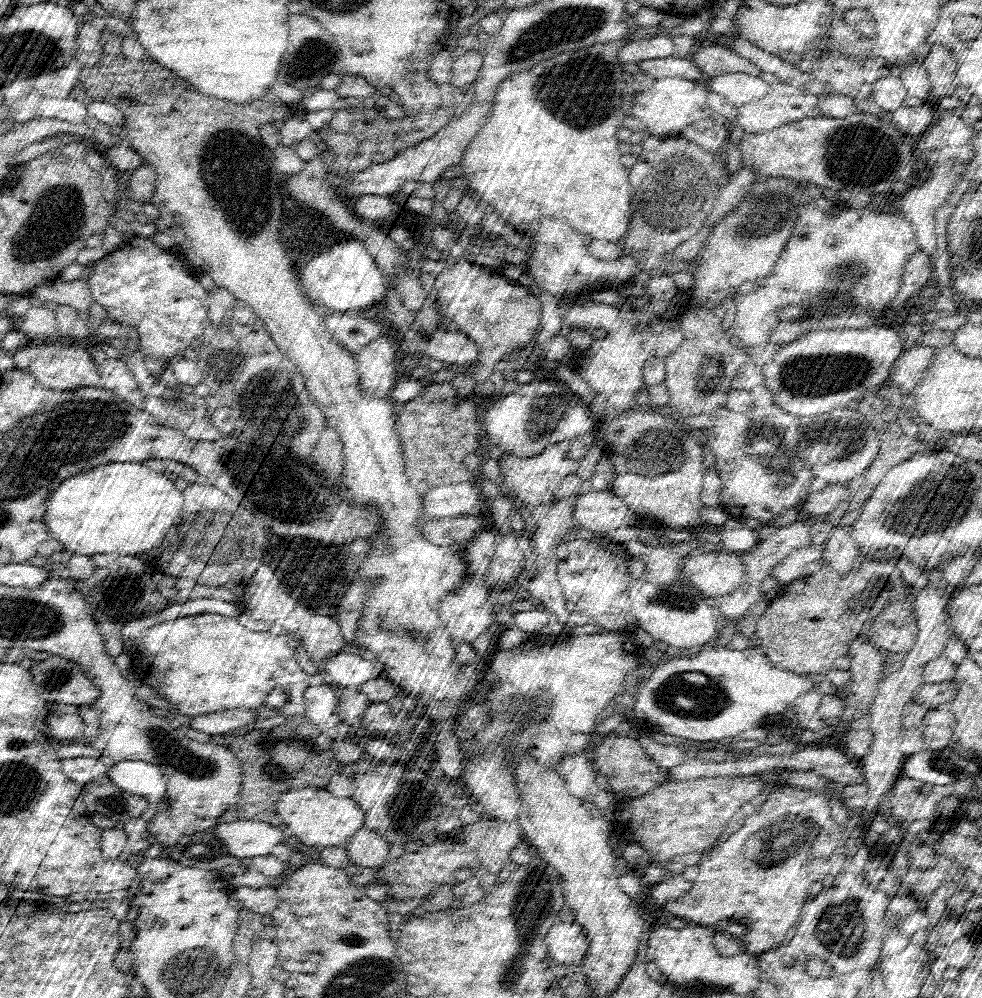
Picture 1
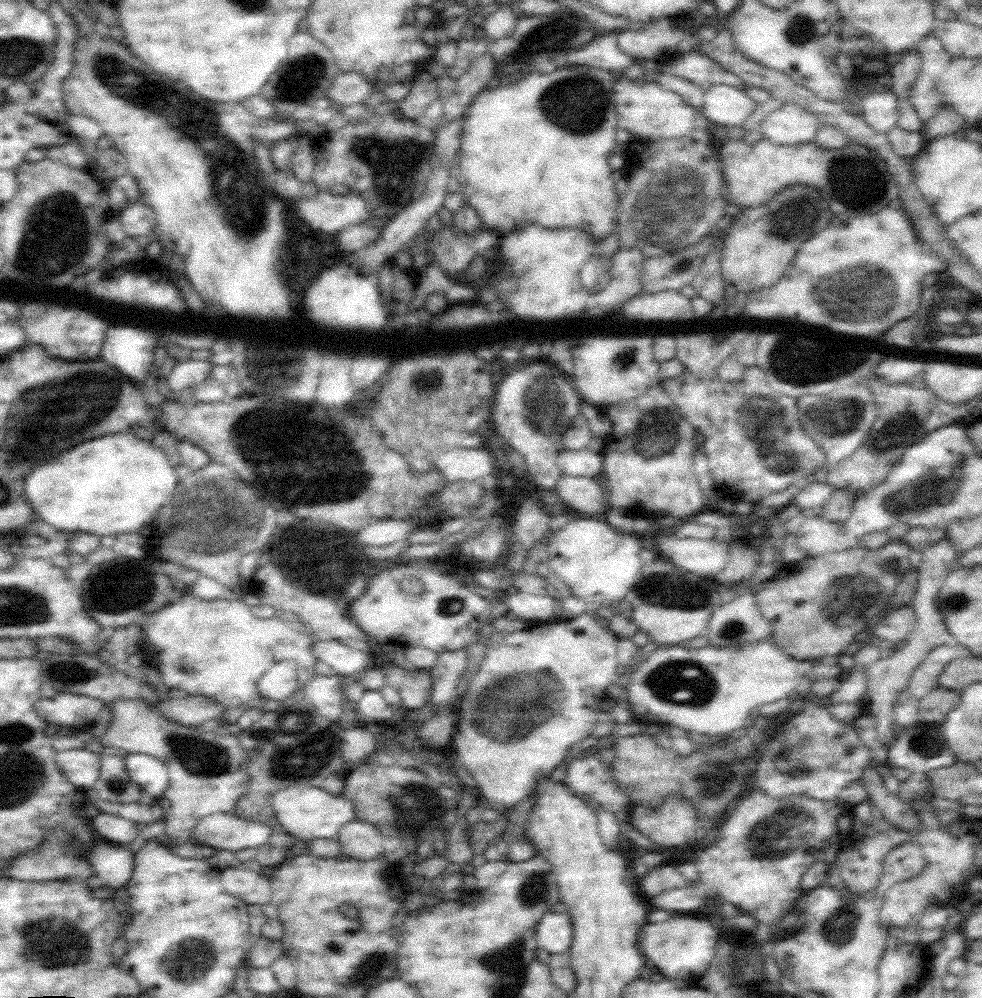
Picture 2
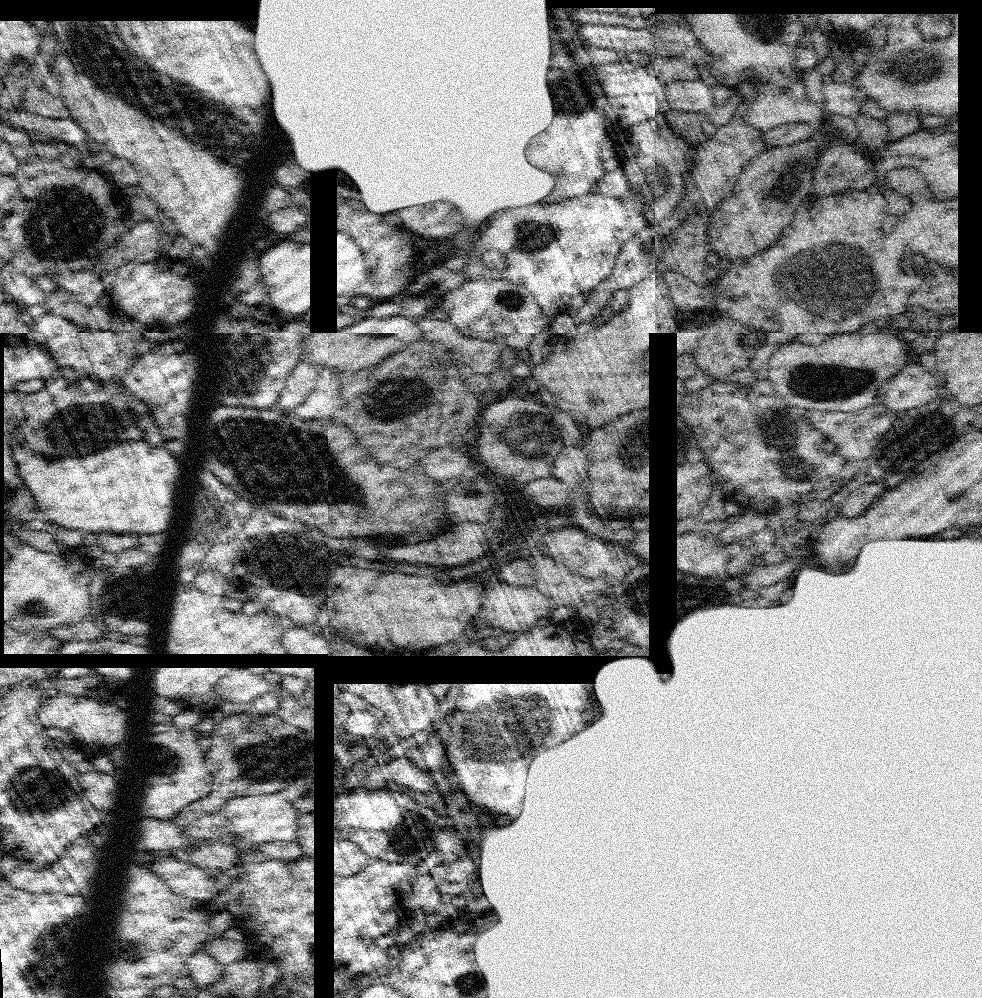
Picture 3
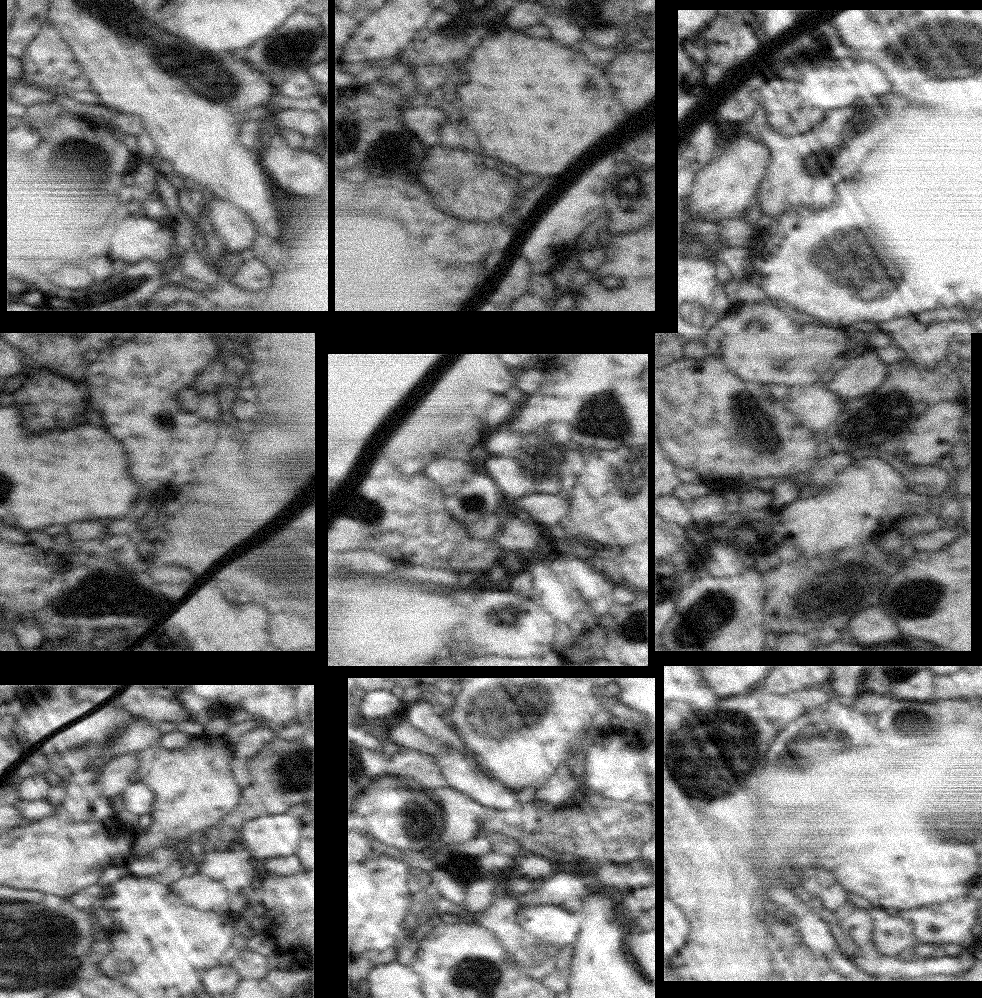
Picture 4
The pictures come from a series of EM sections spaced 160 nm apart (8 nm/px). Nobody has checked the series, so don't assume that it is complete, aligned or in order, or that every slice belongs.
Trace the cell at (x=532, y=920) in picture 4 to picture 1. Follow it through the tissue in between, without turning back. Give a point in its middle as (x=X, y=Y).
(x=568, y=945)

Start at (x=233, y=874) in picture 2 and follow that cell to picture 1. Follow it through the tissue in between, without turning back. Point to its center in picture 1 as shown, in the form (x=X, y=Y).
(x=265, y=902)

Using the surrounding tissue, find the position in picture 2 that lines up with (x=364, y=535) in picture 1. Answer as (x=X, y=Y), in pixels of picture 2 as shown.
(x=365, y=512)

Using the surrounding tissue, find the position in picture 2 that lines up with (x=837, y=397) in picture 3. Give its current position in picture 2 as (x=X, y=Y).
(x=820, y=381)

